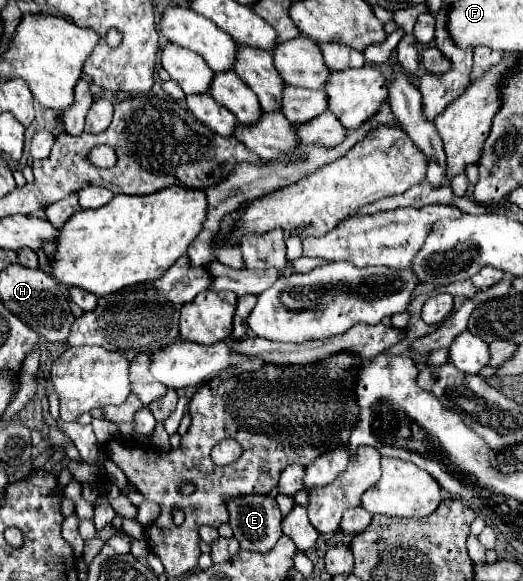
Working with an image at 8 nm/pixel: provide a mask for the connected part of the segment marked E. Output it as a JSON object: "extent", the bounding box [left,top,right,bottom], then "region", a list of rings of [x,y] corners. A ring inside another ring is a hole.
{"extent":[228,493,282,553],"region":[[[274,493],[234,497],[234,501],[228,501],[228,513],[230,527],[242,549],[266,553],[282,535],[282,513]]]}

